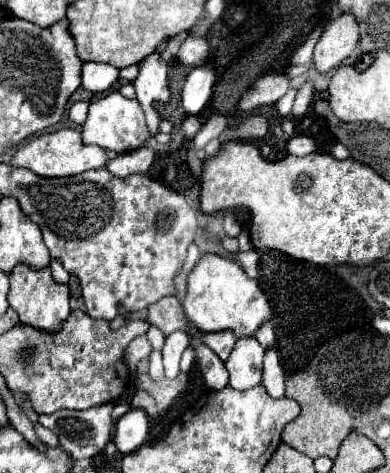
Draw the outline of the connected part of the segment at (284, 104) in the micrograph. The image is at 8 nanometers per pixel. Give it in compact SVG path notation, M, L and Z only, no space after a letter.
M289 89L289 91L287 91L287 93L285 93L277 103L275 103L275 107L277 107L277 113L279 113L279 115L283 115L283 117L287 117L287 115L289 115L295 95L297 95L297 91L295 91L295 89Z

